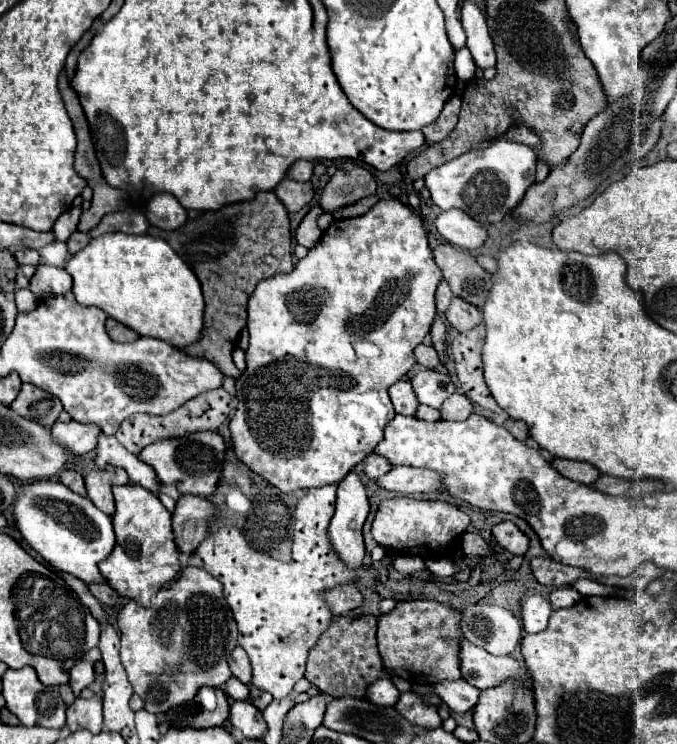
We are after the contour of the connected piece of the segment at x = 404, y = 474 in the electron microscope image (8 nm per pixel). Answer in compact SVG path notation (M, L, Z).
M394 466L386 476L378 478L380 488L400 494L422 494L422 492L446 492L442 474L426 468Z

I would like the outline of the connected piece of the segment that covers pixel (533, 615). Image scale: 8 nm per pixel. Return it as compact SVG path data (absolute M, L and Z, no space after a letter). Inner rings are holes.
M530 596L522 602L522 624L526 632L542 632L552 614L552 604L542 596Z

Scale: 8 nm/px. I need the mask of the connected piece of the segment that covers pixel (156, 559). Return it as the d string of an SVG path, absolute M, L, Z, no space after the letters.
M126 484L114 486L112 490L116 500L116 514L112 516L116 548L100 562L100 572L120 596L146 606L150 598L168 586L180 572L180 554L172 534L172 514L162 506L156 494L142 486Z

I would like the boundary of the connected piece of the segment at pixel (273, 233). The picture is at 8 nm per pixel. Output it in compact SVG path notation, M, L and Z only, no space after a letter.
M258 192L250 202L228 204L216 212L202 212L182 228L166 232L150 226L148 234L166 240L174 252L194 270L202 284L206 300L204 336L184 348L190 356L202 356L214 362L226 376L238 378L240 370L232 362L232 350L240 330L246 326L246 302L256 284L274 274L292 272L292 236L284 204L274 192Z

